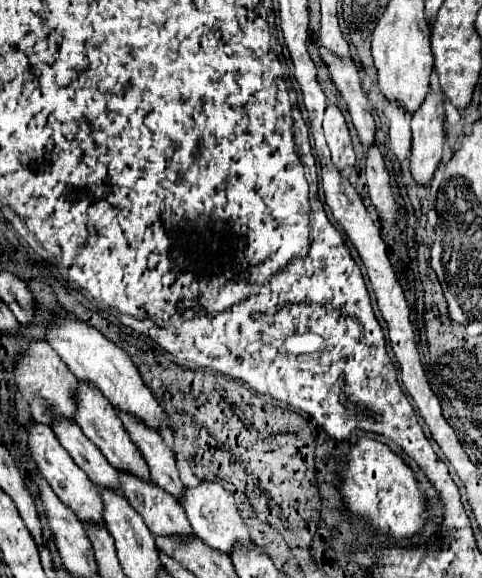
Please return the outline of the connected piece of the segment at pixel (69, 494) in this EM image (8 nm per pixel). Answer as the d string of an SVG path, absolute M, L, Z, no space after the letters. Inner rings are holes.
M32 424L28 434L30 434L30 450L34 456L34 462L38 464L40 474L46 478L46 482L50 484L54 494L62 500L62 504L66 504L82 524L104 526L104 504L98 490L94 488L94 484L90 484L90 478L70 460L70 456L66 456L66 450L54 436L52 428L44 424Z

